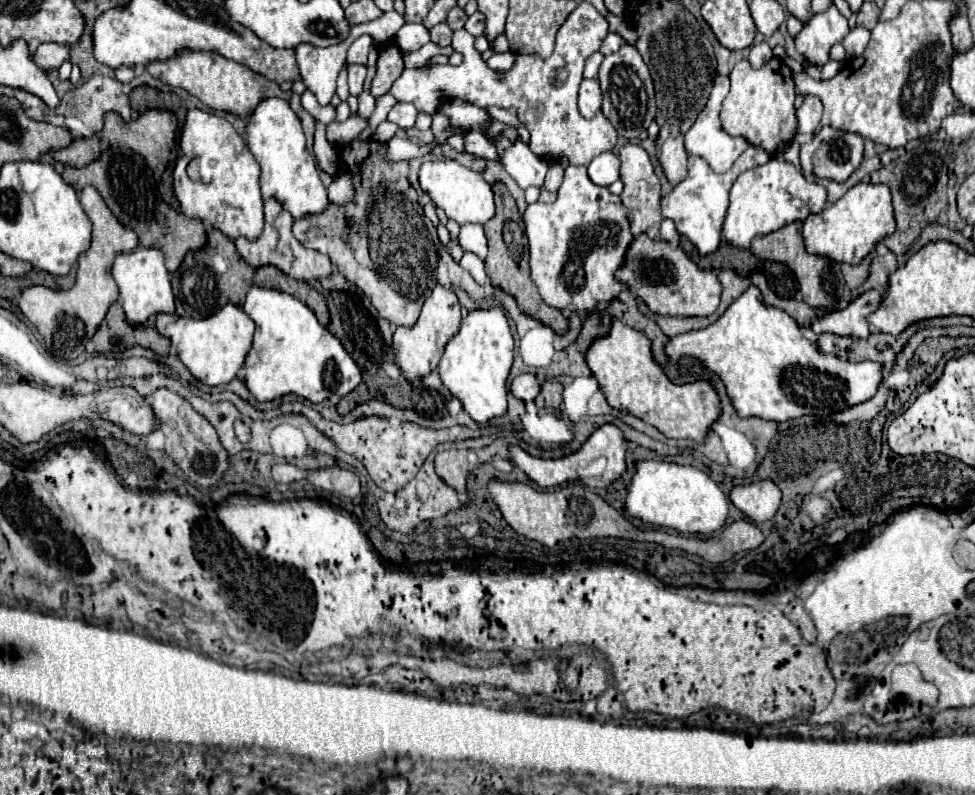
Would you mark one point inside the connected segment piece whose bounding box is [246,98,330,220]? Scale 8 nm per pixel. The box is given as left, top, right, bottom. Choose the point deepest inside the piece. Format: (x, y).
(274, 135)

